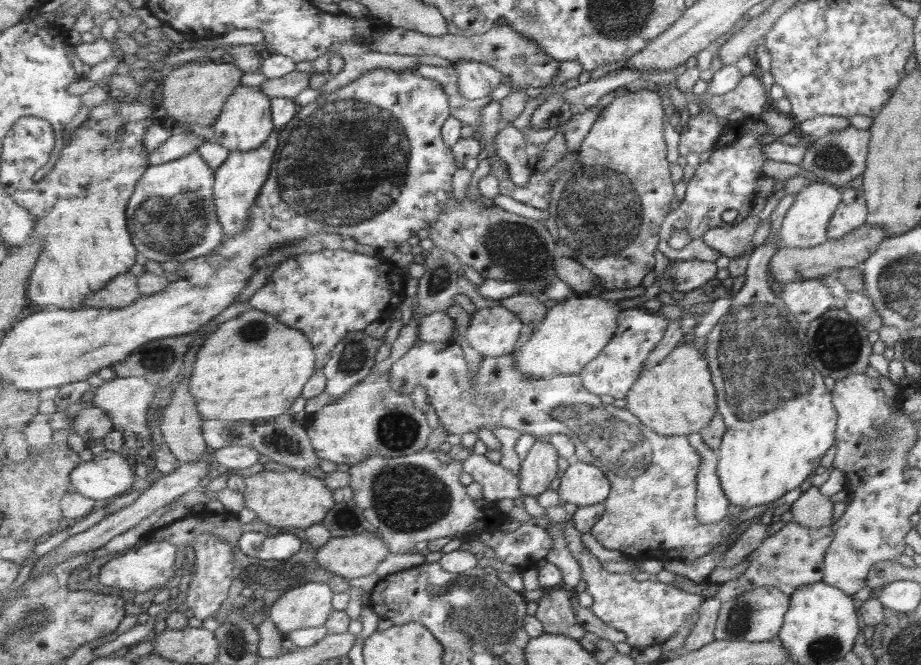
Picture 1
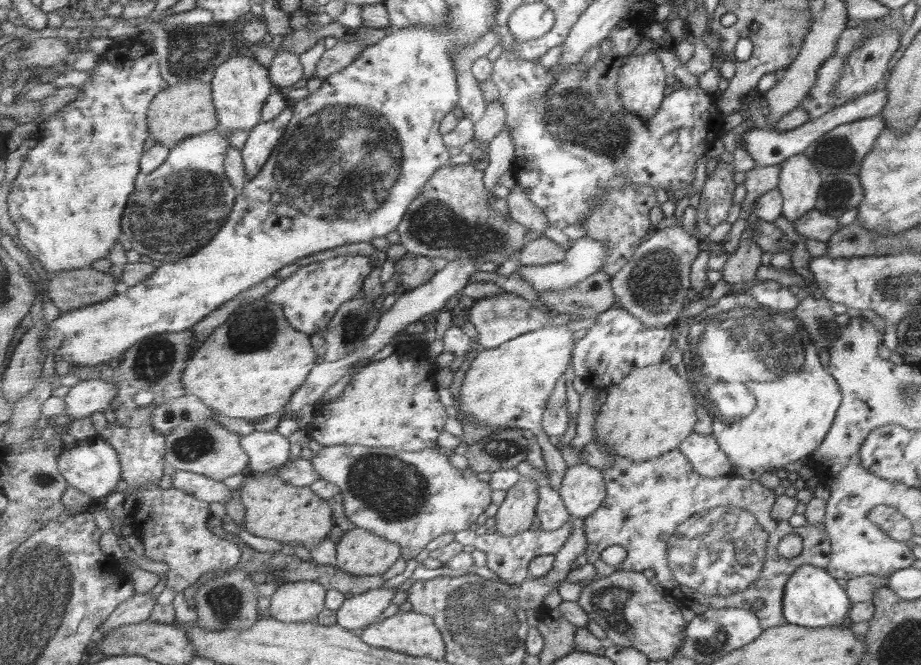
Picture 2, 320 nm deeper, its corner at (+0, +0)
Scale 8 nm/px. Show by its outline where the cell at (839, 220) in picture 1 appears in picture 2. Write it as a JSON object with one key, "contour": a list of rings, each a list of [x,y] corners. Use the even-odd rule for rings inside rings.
{"contour":[[[813,208],[796,218],[792,227],[801,237],[825,243],[832,233],[837,232],[838,225],[837,217],[827,216]]]}

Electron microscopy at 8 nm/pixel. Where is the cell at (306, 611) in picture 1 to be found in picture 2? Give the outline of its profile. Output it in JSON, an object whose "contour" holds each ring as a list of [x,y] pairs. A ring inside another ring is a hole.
{"contour":[[[313,581],[281,585],[272,596],[269,616],[286,623],[313,622],[326,608],[328,591]]]}

